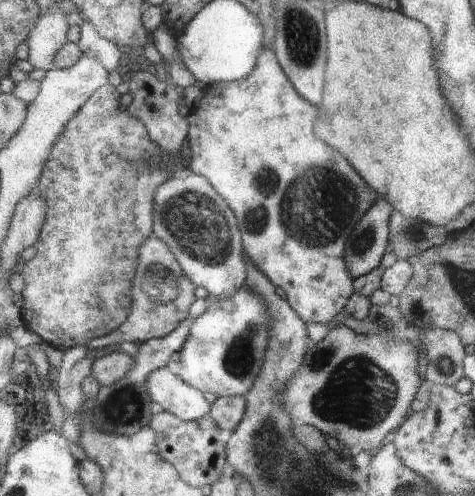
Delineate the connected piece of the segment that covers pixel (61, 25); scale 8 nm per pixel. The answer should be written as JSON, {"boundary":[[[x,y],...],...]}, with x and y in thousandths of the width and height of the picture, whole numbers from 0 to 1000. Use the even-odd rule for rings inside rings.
{"boundary":[[[120,8],[82,36],[82,46],[59,81],[65,97],[61,125],[76,139],[118,139],[118,115],[143,89],[147,32]]]}

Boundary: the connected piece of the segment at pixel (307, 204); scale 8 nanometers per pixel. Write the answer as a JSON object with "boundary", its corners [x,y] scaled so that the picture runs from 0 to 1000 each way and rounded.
{"boundary":[[[573,93],[554,95],[545,121],[539,121],[535,141],[518,151],[518,157],[497,161],[488,167],[446,169],[438,173],[434,192],[425,198],[415,218],[408,218],[396,234],[400,248],[398,280],[402,286],[402,341],[408,349],[425,351],[446,365],[455,383],[480,405],[488,423],[497,427],[501,438],[503,466],[509,470],[512,508],[520,508],[526,524],[539,532],[539,540],[554,548],[573,573],[589,577],[602,593],[602,609],[621,631],[638,645],[651,651],[678,651],[691,657],[699,649],[703,637],[724,629],[733,605],[747,591],[745,558],[733,552],[728,530],[724,528],[724,500],[733,474],[745,456],[758,448],[758,440],[779,423],[783,407],[787,407],[787,387],[779,383],[779,375],[745,347],[745,339],[733,331],[733,323],[712,310],[707,302],[699,302],[695,294],[686,294],[682,286],[674,286],[661,270],[661,254],[674,238],[674,226],[665,214],[648,210],[636,194],[627,194],[627,185],[615,177],[615,169],[606,165],[596,135],[587,127],[587,119],[577,105]]]}

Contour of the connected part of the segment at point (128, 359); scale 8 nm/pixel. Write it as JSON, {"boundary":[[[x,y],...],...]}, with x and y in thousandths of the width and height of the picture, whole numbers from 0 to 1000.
{"boundary":[[[242,710],[204,724],[196,734],[196,756],[215,778],[240,778],[269,760],[282,742],[282,722],[265,712]]]}

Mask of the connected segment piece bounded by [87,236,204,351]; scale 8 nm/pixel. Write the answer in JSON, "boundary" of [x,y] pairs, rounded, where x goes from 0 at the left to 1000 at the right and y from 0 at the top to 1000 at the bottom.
{"boundary":[[[324,476],[312,480],[307,490],[295,500],[293,548],[286,548],[282,577],[278,577],[278,605],[282,605],[282,613],[278,613],[278,629],[274,629],[269,645],[248,665],[194,683],[183,700],[206,708],[215,706],[215,702],[232,702],[232,698],[261,690],[282,690],[293,696],[301,690],[316,690],[316,683],[360,675],[362,669],[400,639],[404,617],[419,605],[417,597],[413,597],[417,579],[429,581],[429,577],[413,573],[413,565],[404,565],[404,556],[396,556],[396,540],[383,540],[383,532],[375,528],[368,508],[352,488]]]}

